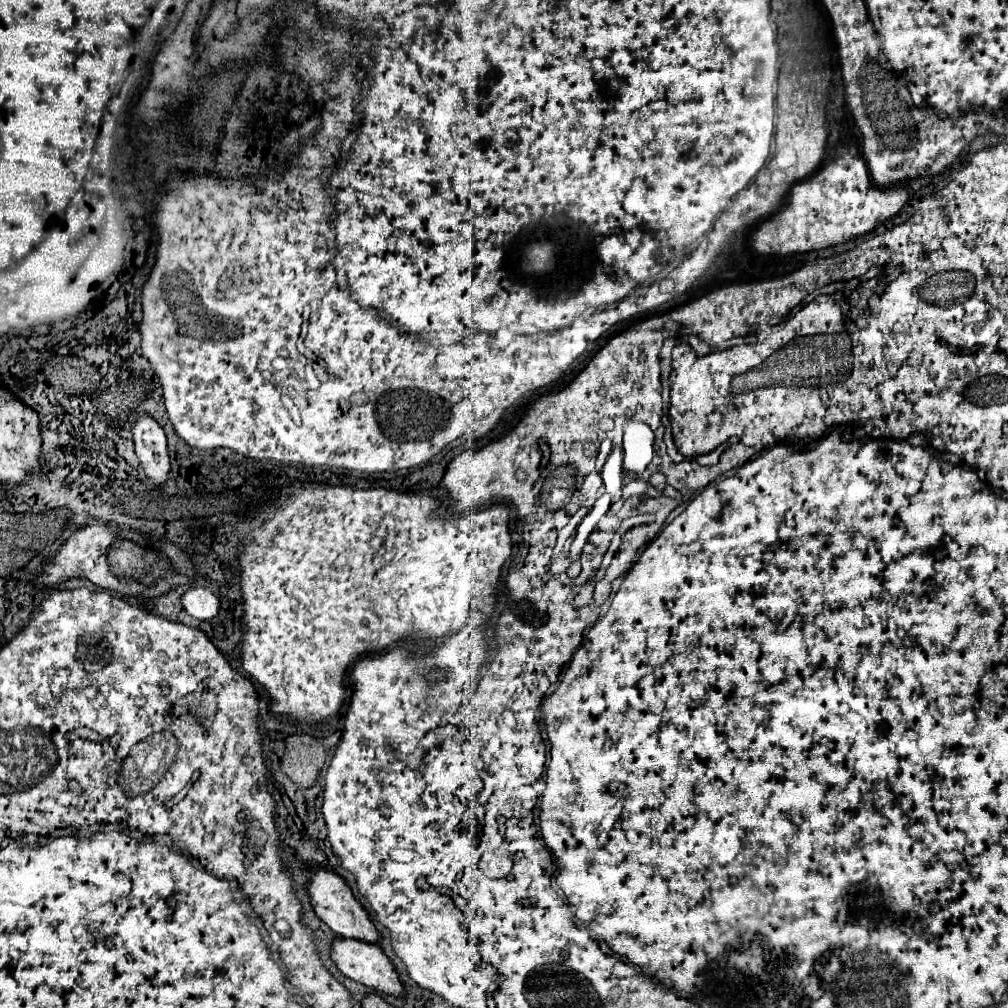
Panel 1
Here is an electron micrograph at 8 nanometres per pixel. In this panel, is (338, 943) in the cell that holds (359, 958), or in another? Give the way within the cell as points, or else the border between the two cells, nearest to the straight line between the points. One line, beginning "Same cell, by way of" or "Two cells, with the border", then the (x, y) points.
Same cell, by way of (348, 954)

